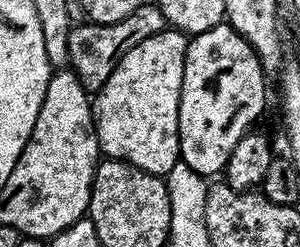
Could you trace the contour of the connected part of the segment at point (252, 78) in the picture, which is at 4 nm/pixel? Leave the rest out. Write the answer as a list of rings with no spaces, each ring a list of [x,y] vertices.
[[[227,22],[219,23],[217,27],[211,27],[189,38],[186,61],[183,65],[182,93],[179,101],[179,151],[181,160],[194,169],[195,173],[212,177],[212,175],[219,176],[223,172],[224,167],[230,161],[230,153],[234,153],[234,145],[238,145],[238,141],[242,141],[242,137],[247,131],[253,130],[255,123],[252,122],[264,111],[264,82],[266,82],[266,76],[256,56],[256,50],[234,28],[229,27]]]

